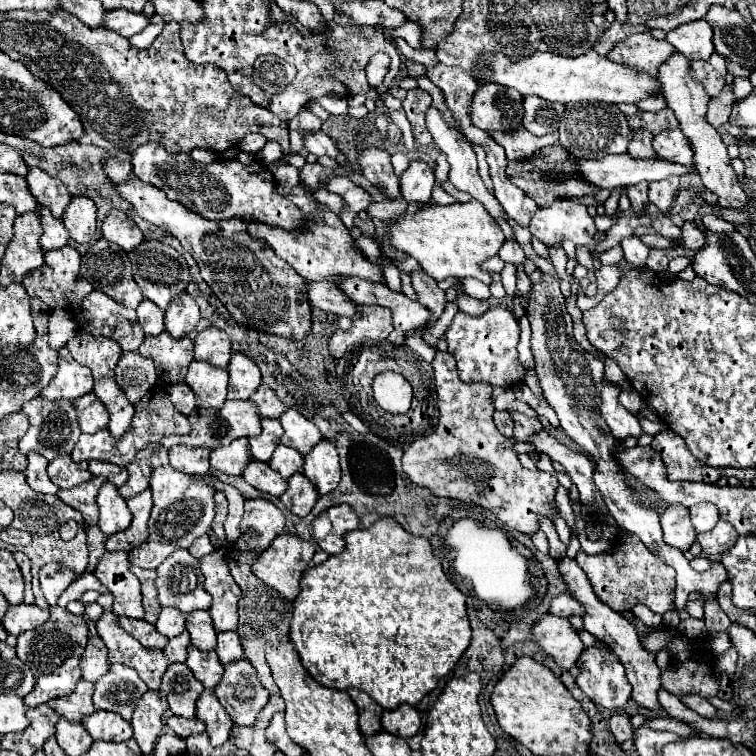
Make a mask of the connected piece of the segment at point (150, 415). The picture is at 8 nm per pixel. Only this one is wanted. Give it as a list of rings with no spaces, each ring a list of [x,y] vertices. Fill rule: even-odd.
[[[154,387],[154,391],[146,393],[146,397],[142,397],[140,403],[136,405],[136,415],[134,415],[128,431],[120,439],[114,439],[112,435],[108,435],[108,429],[102,429],[94,435],[82,433],[74,451],[72,451],[72,461],[78,463],[78,461],[98,459],[98,461],[108,461],[108,463],[114,463],[120,467],[127,467],[128,463],[134,461],[136,453],[140,449],[144,449],[146,445],[150,445],[152,441],[161,442],[164,437],[171,434],[186,435],[186,433],[190,433],[188,419],[172,407],[164,387]],[[152,405],[154,405],[154,409],[152,409]]]

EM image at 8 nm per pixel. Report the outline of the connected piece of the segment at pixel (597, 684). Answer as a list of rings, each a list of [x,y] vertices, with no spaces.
[[[596,639],[594,645],[586,647],[586,649],[582,651],[582,657],[578,657],[576,667],[578,667],[578,677],[576,677],[578,687],[580,687],[596,705],[606,707],[606,709],[620,709],[620,707],[626,705],[626,701],[630,699],[632,685],[630,685],[628,679],[626,679],[626,669],[624,669],[624,665],[618,661],[616,653],[610,649],[610,645],[606,645],[606,641]]]

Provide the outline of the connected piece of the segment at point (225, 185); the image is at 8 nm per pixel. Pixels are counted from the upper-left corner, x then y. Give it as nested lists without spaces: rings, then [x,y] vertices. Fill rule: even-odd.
[[[146,143],[140,145],[132,155],[132,173],[140,177],[146,183],[156,185],[162,189],[170,199],[182,203],[186,209],[210,219],[244,219],[252,217],[258,221],[264,221],[268,225],[280,225],[284,229],[296,229],[304,221],[304,213],[288,199],[280,197],[274,187],[276,181],[268,167],[254,163],[254,165],[242,165],[236,159],[228,161],[216,161],[210,165],[196,163],[190,155],[170,155],[166,153],[164,145]]]

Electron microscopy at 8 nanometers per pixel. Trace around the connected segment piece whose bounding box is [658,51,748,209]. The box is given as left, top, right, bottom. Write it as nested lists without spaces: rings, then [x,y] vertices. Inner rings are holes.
[[[672,53],[666,63],[658,69],[658,79],[662,83],[662,95],[668,101],[668,107],[674,111],[682,133],[688,137],[690,147],[694,151],[694,165],[698,165],[702,183],[708,191],[718,195],[718,203],[726,209],[748,209],[748,197],[738,185],[736,173],[732,171],[730,157],[726,153],[726,145],[722,143],[718,131],[706,121],[706,105],[710,97],[706,97],[706,89],[702,89],[702,83],[696,81],[690,75],[690,59],[682,57],[682,53]]]

